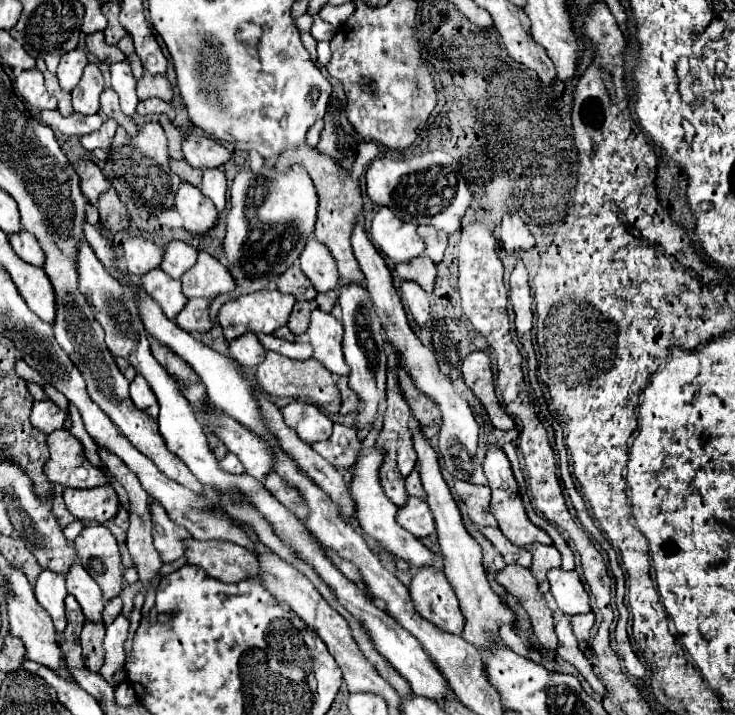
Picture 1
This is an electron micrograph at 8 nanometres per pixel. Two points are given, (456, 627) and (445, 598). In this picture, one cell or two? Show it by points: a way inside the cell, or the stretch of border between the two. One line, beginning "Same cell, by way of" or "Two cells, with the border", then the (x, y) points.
Same cell, by way of (442, 613)

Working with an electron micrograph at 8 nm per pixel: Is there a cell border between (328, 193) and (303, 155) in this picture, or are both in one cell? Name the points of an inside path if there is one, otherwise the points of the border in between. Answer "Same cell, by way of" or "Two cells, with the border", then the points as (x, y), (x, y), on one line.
Same cell, by way of (320, 173)

